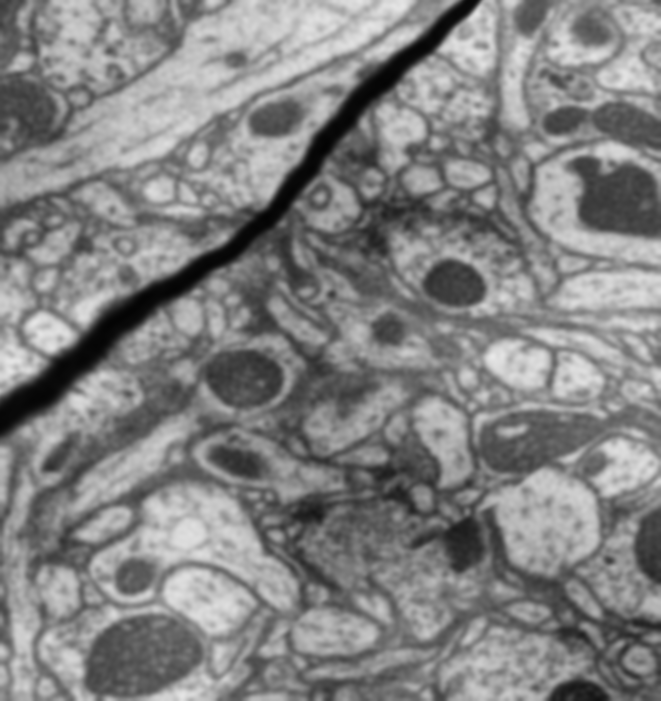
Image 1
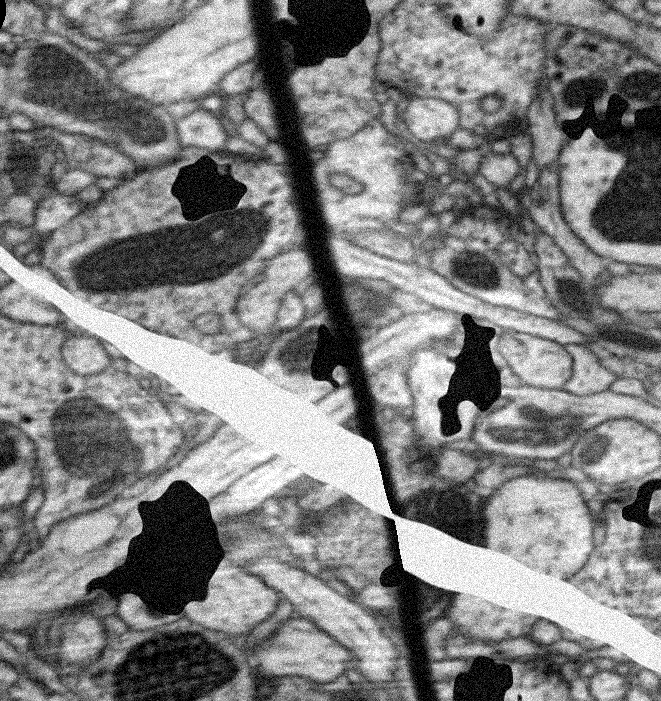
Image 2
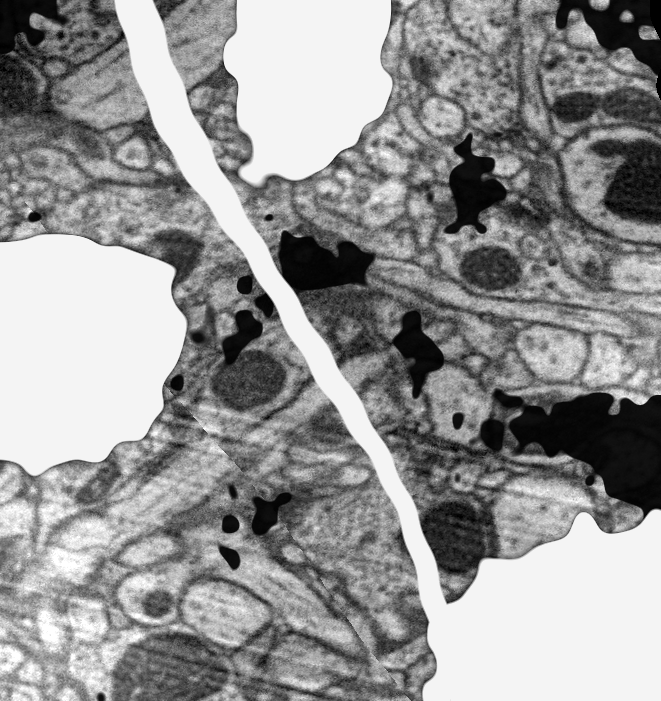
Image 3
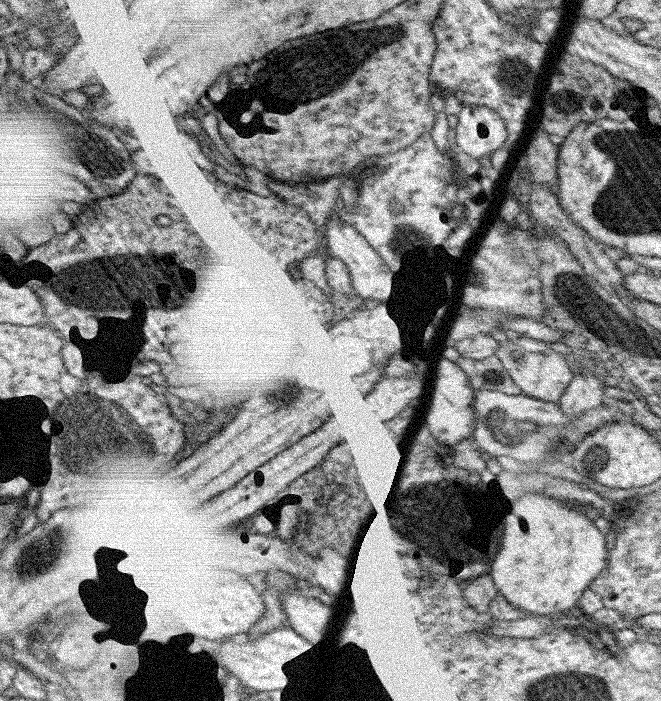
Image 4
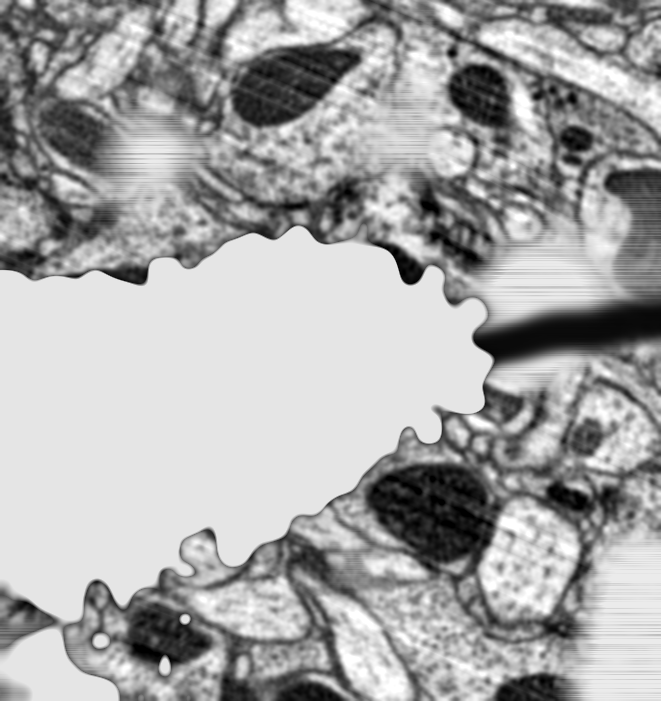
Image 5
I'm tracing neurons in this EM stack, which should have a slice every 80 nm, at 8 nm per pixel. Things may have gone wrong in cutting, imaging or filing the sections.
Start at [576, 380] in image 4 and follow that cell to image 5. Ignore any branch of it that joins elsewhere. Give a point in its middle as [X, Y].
[539, 448]

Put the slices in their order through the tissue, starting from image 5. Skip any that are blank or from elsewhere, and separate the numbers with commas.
5, 4, 2, 3, 1

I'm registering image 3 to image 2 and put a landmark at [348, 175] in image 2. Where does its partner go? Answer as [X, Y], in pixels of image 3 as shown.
[374, 175]

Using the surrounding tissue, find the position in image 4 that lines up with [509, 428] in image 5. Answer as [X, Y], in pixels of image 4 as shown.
[519, 447]

